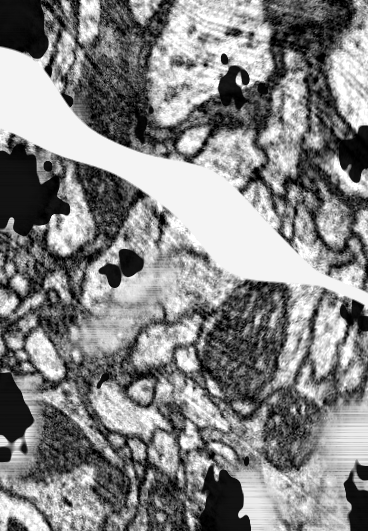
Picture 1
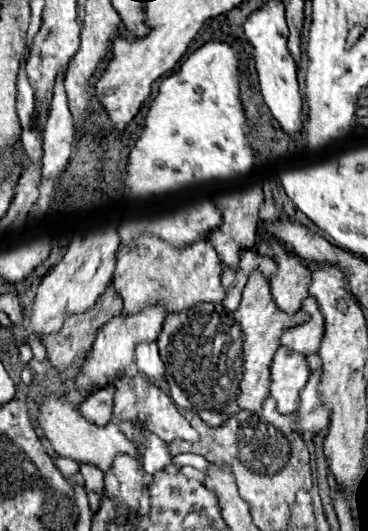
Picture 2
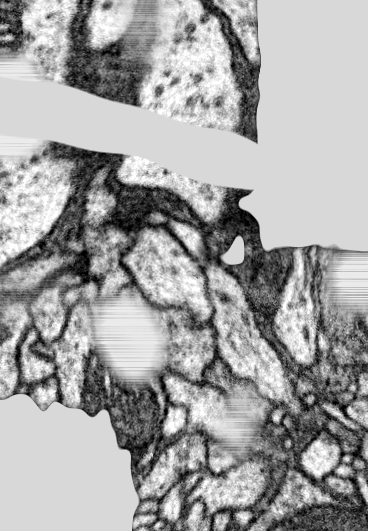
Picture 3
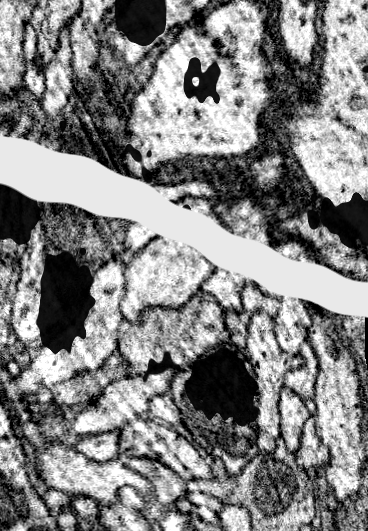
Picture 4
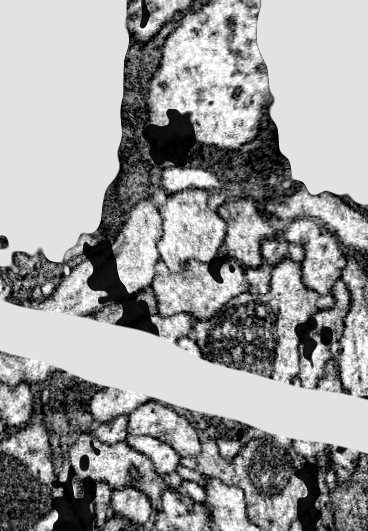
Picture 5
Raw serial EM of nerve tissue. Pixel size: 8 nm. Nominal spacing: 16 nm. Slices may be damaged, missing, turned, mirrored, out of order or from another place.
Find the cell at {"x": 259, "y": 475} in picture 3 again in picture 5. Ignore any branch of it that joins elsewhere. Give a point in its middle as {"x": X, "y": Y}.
{"x": 96, "y": 463}

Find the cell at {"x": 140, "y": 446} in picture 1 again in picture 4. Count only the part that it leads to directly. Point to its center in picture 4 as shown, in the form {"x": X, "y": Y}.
{"x": 87, "y": 509}

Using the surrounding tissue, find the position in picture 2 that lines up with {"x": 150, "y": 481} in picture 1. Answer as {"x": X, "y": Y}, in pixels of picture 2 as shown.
{"x": 106, "y": 511}

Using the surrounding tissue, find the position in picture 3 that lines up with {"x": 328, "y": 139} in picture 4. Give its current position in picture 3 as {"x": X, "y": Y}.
{"x": 41, "y": 182}

